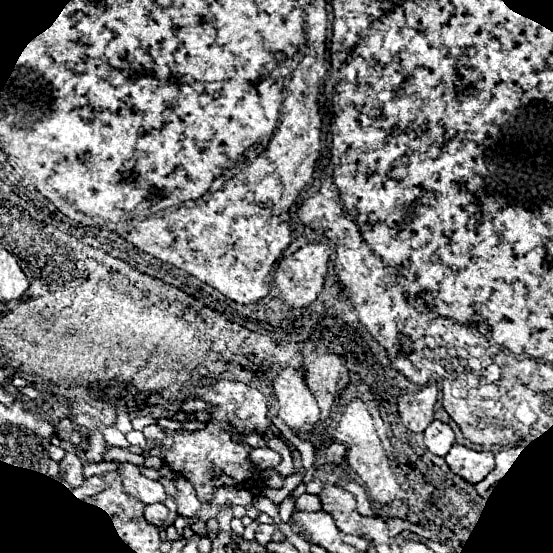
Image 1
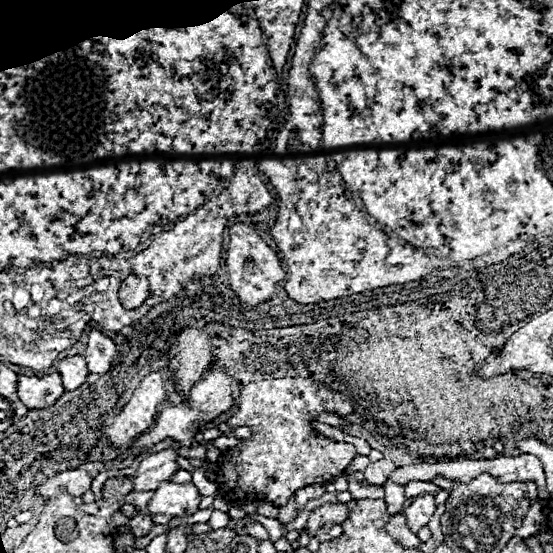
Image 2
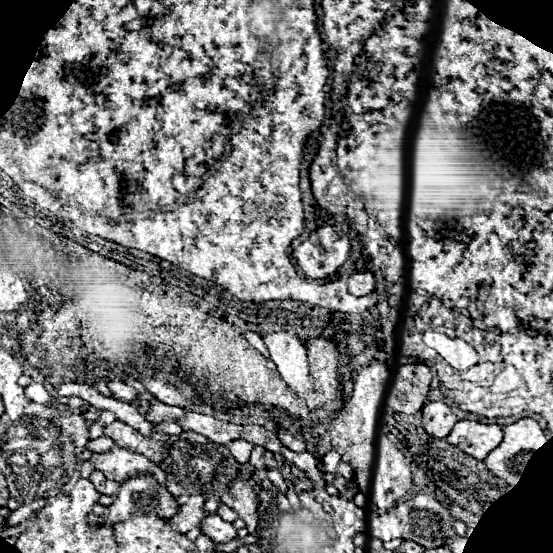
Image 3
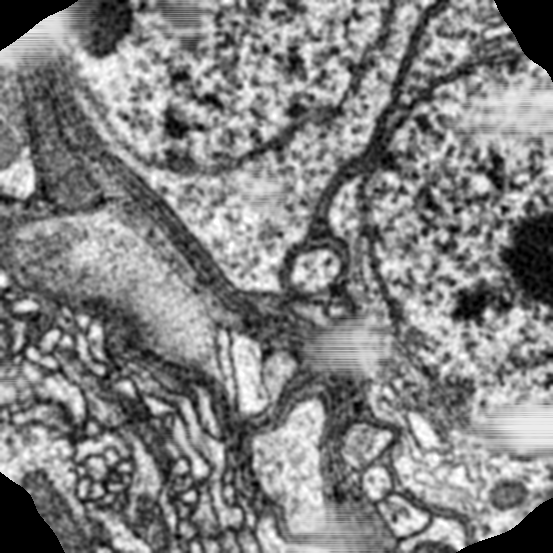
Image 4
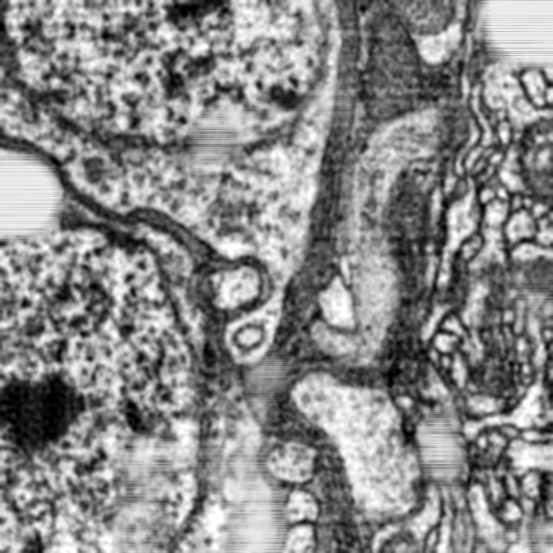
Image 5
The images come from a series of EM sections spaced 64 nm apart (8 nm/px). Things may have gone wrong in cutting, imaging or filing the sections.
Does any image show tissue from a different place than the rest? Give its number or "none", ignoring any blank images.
none

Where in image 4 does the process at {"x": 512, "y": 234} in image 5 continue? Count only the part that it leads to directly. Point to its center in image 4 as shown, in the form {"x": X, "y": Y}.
{"x": 55, "y": 387}

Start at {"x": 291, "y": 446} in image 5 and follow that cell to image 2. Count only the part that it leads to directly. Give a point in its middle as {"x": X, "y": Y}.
{"x": 100, "y": 351}

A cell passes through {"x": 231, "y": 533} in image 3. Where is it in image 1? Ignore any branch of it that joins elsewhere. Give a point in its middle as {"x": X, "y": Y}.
{"x": 156, "y": 515}

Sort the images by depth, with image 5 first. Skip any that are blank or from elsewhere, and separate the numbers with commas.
5, 3, 4, 1, 2

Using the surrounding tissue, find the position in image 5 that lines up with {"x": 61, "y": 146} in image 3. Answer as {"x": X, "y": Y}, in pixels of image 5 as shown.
{"x": 284, "y": 18}

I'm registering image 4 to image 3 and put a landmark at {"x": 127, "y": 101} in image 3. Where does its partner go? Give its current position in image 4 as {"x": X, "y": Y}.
{"x": 204, "y": 51}

